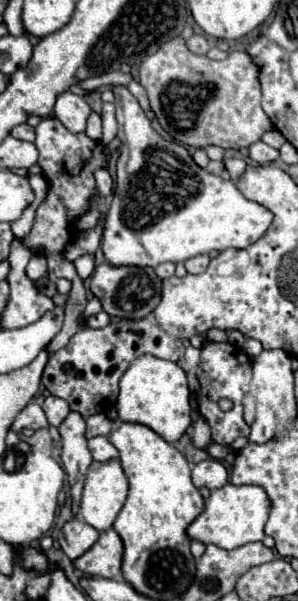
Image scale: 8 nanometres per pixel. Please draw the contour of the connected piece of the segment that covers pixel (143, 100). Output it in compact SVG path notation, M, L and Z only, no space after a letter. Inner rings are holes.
M131 81L129 83L129 87L127 87L133 95L135 95L135 99L139 101L139 105L143 107L143 111L145 111L145 115L153 121L155 119L155 115L153 115L153 111L151 111L151 105L149 105L149 99L147 99L147 93L145 93L145 89L137 83L137 81Z

